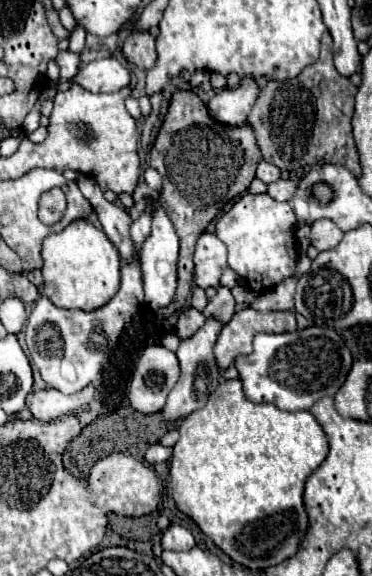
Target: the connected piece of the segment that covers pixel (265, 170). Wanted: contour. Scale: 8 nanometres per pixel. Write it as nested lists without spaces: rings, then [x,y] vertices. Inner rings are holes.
[[[261,160],[259,164],[257,164],[257,174],[255,174],[259,180],[263,180],[265,184],[269,184],[269,182],[275,182],[275,180],[279,180],[279,176],[281,176],[281,170],[275,166],[275,164],[269,164],[269,162],[265,162],[265,160]]]

